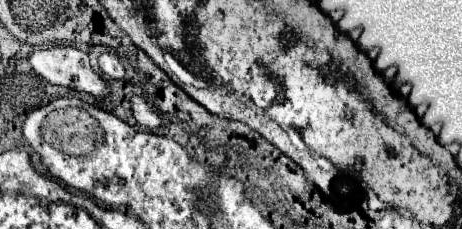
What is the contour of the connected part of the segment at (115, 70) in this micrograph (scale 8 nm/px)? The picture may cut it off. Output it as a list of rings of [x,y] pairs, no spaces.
[[[103,52],[99,56],[99,66],[101,66],[101,72],[109,78],[123,78],[125,76],[125,68],[119,62],[117,54],[113,54],[113,52]]]

